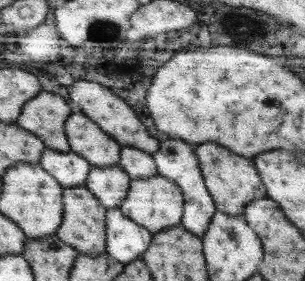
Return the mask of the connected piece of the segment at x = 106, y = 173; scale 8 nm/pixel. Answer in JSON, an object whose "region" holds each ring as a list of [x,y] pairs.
{"region":[[[122,167],[94,168],[88,173],[84,185],[106,207],[119,209],[129,193],[131,177]]]}

